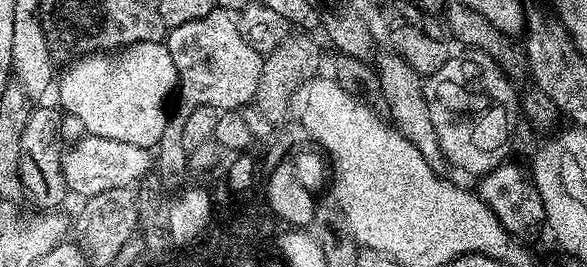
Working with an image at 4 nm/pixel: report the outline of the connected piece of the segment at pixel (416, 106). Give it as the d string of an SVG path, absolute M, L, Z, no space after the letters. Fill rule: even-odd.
M384 51L375 57L374 67L382 86L384 108L389 112L387 115L394 127L412 143L414 150L426 158L430 167L435 172L443 173L446 168L444 151L438 142L438 134L434 134L434 122L430 122L430 106L426 106L424 97L424 80L395 51Z

